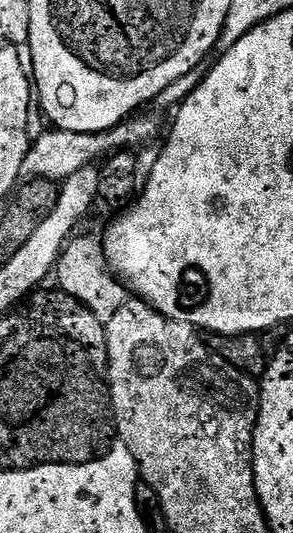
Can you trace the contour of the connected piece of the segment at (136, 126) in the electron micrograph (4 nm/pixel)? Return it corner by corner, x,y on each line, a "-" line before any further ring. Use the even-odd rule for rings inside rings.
136,113
130,119
101,133
73,133
50,129
40,139
36,138
23,162
23,175
27,179
50,179
62,181
73,177
81,169
98,164
104,157
124,149
138,149
154,144
159,135
159,119
155,115

